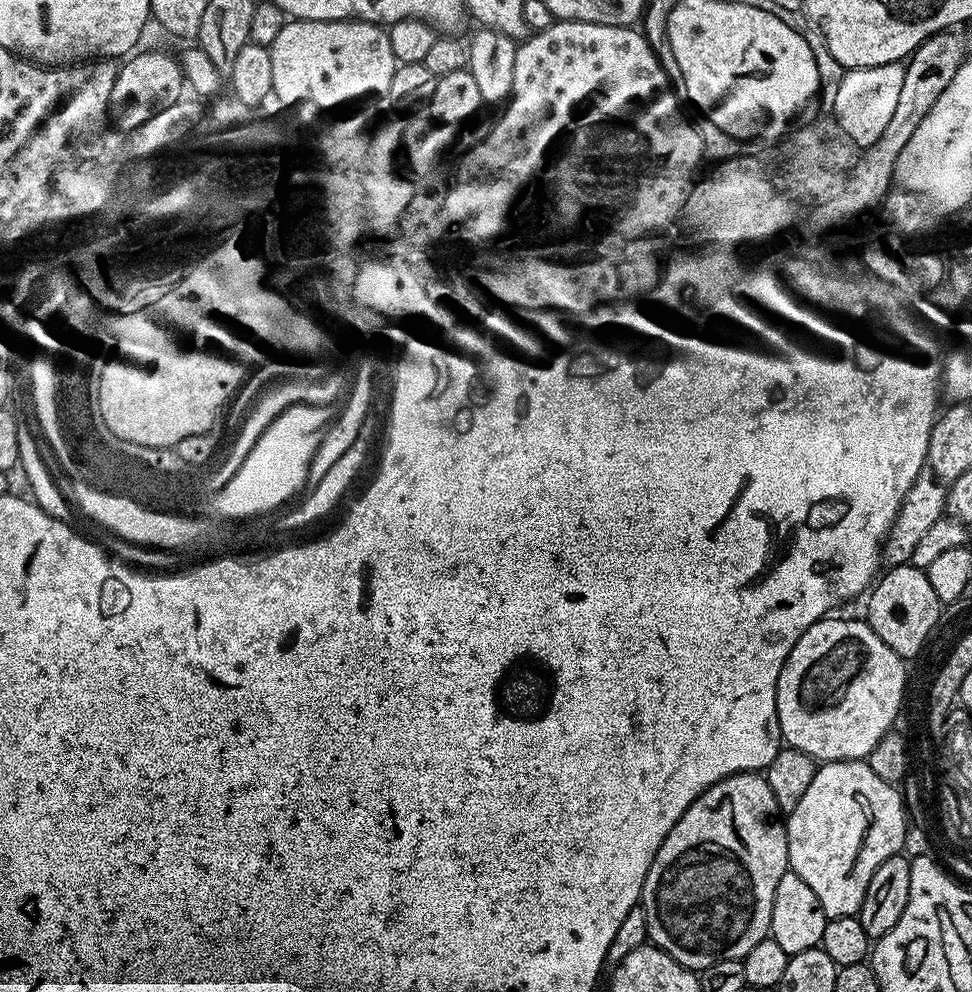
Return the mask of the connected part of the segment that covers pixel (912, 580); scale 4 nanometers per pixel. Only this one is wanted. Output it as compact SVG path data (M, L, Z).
M915 563L898 564L887 569L888 573L871 585L868 596L868 625L901 658L916 656L924 648L932 627L940 620L942 605L930 587L927 571L916 567Z

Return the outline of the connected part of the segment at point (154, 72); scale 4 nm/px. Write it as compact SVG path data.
M139 52L129 55L119 65L112 91L110 116L124 130L142 126L154 112L181 99L183 92L180 91L186 88L184 71L175 55L171 56L168 52Z

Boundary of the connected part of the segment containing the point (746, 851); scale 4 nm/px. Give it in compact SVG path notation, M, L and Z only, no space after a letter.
M739 772L737 776L726 778L714 786L707 788L695 802L690 805L678 818L678 822L666 834L662 846L658 846L654 862L644 879L644 885L640 891L639 907L643 909L645 916L645 928L648 931L647 939L655 947L660 948L670 958L674 958L689 970L699 970L706 966L714 966L714 962L726 962L727 960L742 960L758 942L769 939L772 931L772 911L774 910L774 894L778 890L778 882L782 882L784 875L790 870L788 867L788 834L783 823L776 821L778 809L767 779L755 772Z

